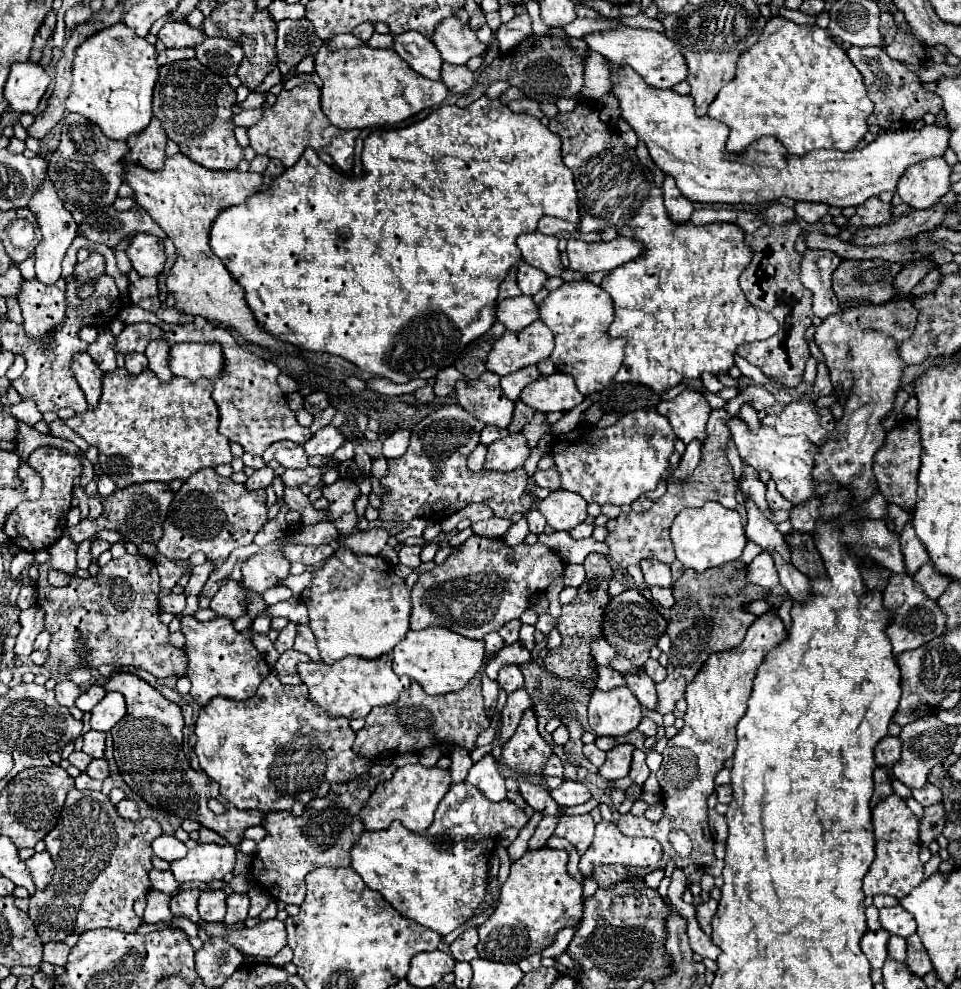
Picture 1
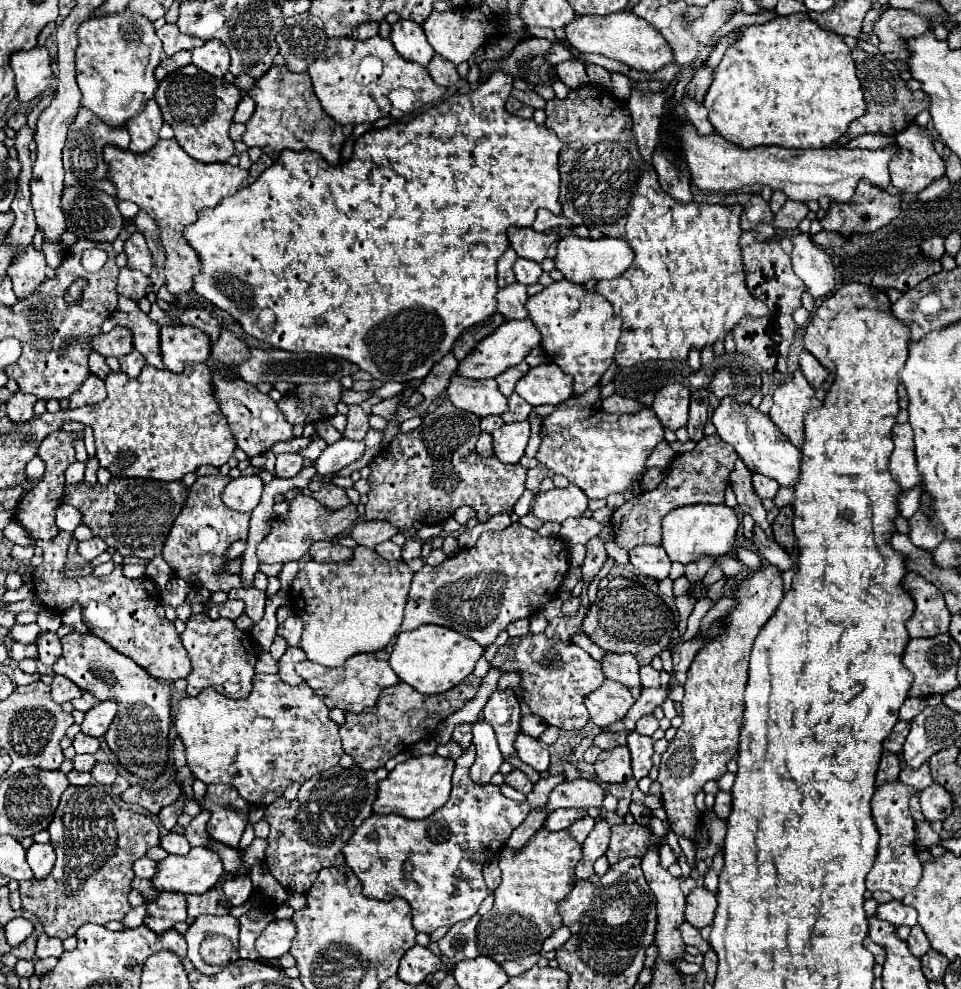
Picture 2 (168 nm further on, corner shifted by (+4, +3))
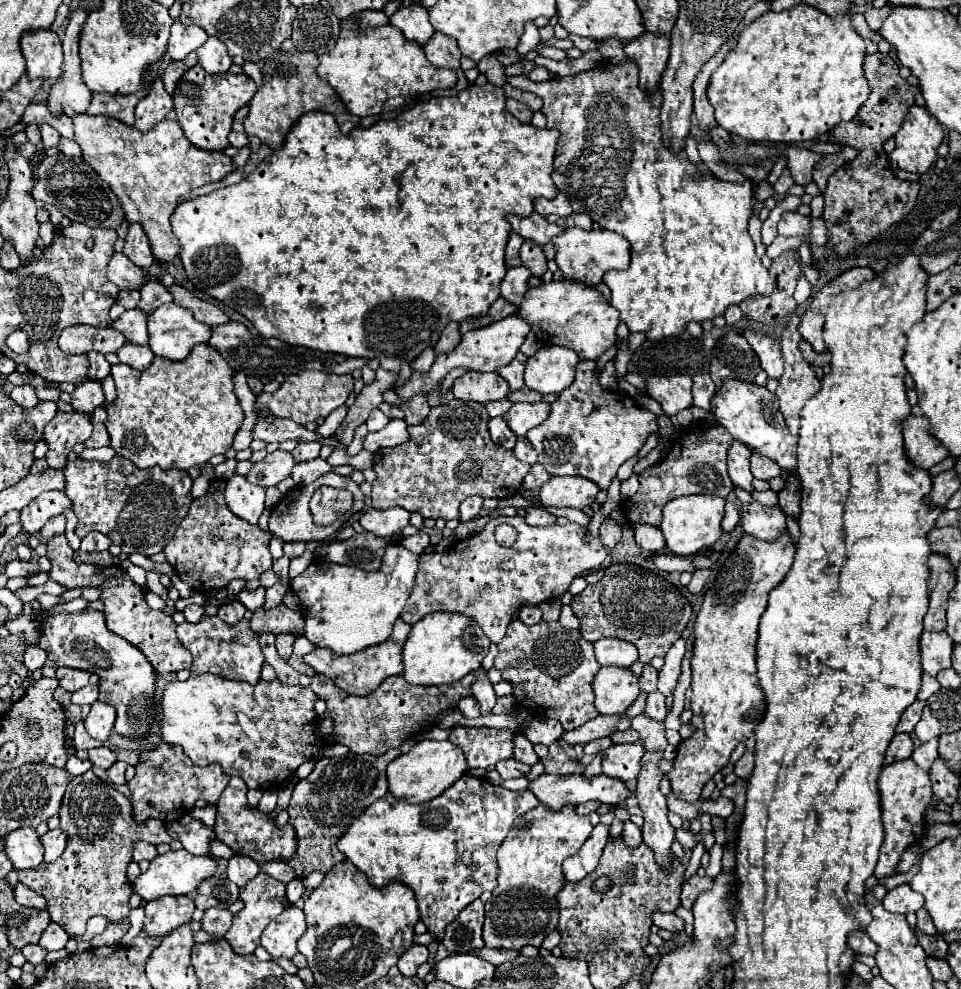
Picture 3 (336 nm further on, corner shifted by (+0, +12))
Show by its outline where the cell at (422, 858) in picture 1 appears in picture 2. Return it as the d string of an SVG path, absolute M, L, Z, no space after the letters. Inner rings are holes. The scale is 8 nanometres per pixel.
M471 745L461 759L455 763L453 791L449 801L423 821L403 819L401 815L371 815L363 827L343 847L343 857L351 871L359 877L363 885L363 895L379 901L391 901L395 897L405 899L413 909L413 927L419 933L433 933L439 927L449 927L467 917L473 917L481 901L489 895L483 881L481 867L495 857L503 843L511 837L511 831L519 827L527 817L527 803L517 803L501 795L495 785L479 785L469 779L469 767L475 761L475 747Z

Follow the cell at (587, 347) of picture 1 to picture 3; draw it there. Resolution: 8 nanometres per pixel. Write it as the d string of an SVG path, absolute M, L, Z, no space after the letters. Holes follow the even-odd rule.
M551 280L537 288L529 288L521 302L519 316L523 316L543 344L565 346L581 360L599 360L599 356L615 346L615 330L619 326L619 310L615 310L601 292L579 280Z

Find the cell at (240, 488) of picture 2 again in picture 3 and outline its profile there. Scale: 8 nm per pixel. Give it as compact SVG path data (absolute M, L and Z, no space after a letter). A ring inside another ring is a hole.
M233 474L225 486L225 502L235 516L257 526L259 516L265 510L265 488L247 482L247 476Z

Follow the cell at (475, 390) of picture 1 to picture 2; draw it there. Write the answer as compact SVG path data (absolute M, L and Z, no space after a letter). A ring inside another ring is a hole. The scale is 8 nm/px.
M455 375L447 387L449 401L477 417L501 415L507 411L507 397L503 397L497 389L495 379L479 379L471 381Z

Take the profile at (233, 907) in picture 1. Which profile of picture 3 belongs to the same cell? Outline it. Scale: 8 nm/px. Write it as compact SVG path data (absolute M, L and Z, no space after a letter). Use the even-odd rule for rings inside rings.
M235 854L227 864L227 876L231 882L235 882L239 888L243 888L249 880L253 880L259 874L259 864L243 854Z

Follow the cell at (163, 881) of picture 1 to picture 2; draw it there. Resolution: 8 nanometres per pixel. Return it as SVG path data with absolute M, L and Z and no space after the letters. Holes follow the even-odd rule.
M141 857L137 859L137 863L133 865L133 871L135 871L135 877L141 877L141 879L151 879L157 871L157 863L149 857Z

